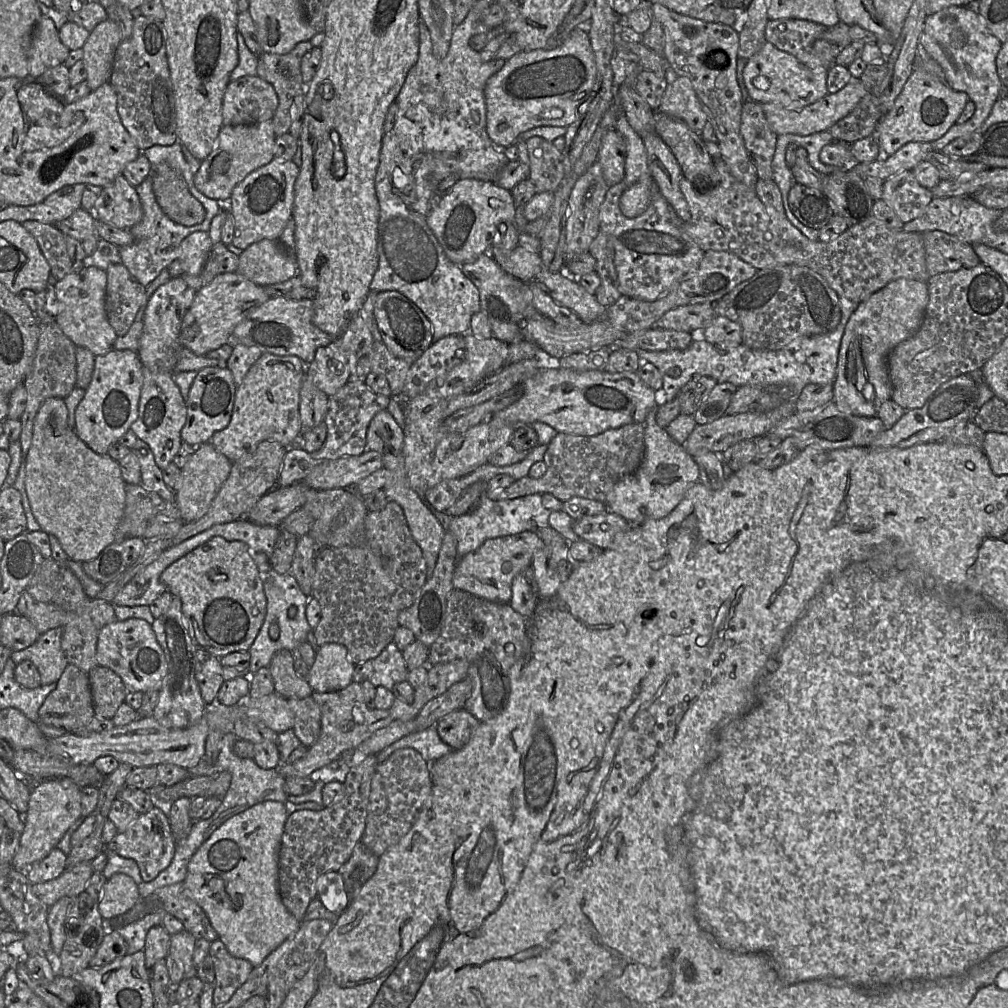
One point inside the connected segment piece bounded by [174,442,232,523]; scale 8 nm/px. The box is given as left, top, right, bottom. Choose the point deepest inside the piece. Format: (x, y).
(207, 469)

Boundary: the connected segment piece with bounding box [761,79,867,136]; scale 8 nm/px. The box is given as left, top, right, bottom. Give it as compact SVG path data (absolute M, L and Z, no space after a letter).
M852 79L845 87L833 94L827 94L817 102L797 110L790 110L779 104L761 104L770 128L779 135L794 134L808 136L828 131L836 122L846 117L866 95L867 91L860 79Z

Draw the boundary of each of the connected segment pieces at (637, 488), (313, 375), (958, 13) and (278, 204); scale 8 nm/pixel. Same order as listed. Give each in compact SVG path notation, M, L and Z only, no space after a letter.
M657 407L651 409L643 423L645 452L638 469L619 480L607 494L607 511L623 517L631 525L668 516L691 486L699 481L699 468L683 445L675 442L656 422Z
M370 291L361 309L352 318L346 330L325 347L316 350L313 361L306 364L306 376L313 384L326 393L328 396L334 395L344 386L354 372L358 360L367 356L370 352L374 339L371 331L371 324L374 318L374 302L377 292Z
M977 3L973 6L949 6L927 15L919 41L929 56L942 67L948 86L967 93L975 104L974 114L969 120L963 124L955 123L941 138L930 142L933 151L941 152L953 140L979 131L1000 97L1004 85L997 73L996 58L1002 43L987 28L977 12Z
M274 158L268 164L249 173L231 194L230 213L234 221L232 244L241 250L262 239L278 240L293 217L295 182L300 167L293 160Z

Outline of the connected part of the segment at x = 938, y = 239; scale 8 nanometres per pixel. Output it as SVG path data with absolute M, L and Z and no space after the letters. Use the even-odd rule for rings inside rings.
M933 230L923 232L922 236L930 276L973 268L981 263L973 247L954 235Z

